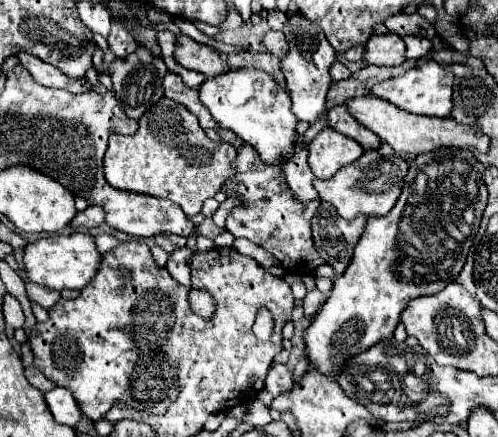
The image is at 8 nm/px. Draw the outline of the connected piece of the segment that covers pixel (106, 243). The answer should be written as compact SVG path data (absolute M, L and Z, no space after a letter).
M100 234L100 236L96 236L96 244L98 244L98 248L100 248L100 252L108 252L108 250L112 250L114 246L118 246L118 238L116 236L110 236L110 234Z

